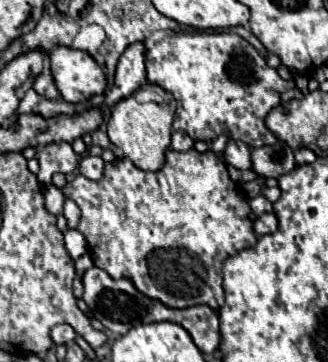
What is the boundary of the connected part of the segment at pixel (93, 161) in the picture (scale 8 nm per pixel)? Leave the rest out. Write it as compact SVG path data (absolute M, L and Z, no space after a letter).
M84 156L80 160L80 174L90 180L100 180L104 176L104 160L100 156Z

